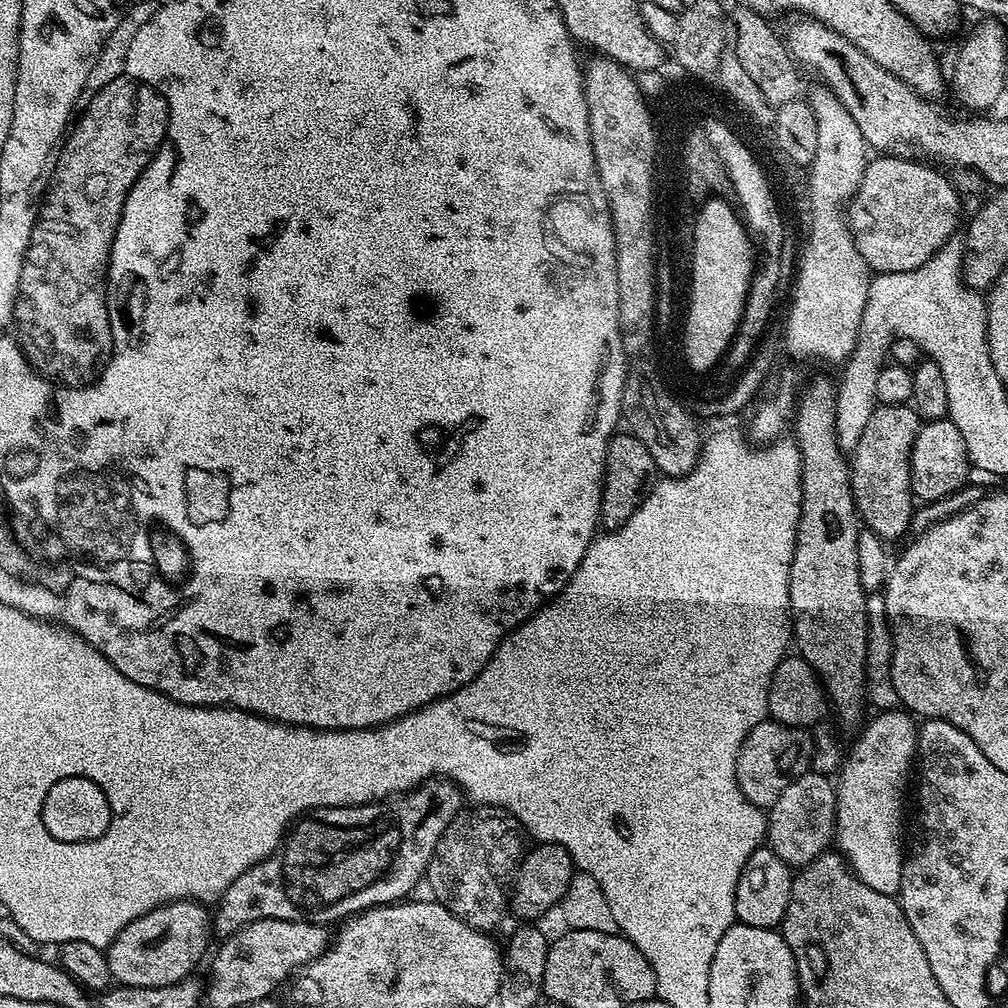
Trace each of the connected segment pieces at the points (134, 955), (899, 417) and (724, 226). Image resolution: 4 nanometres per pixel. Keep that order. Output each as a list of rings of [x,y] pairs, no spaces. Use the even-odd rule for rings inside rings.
[[[174,900],[171,904],[161,904],[150,910],[142,918],[130,922],[108,945],[110,974],[117,985],[142,986],[143,988],[161,988],[187,980],[193,975],[192,967],[204,956],[210,936],[210,912],[203,903],[194,900]]]
[[[911,403],[877,404],[874,414],[870,414],[866,427],[862,429],[858,446],[850,452],[856,511],[860,514],[863,527],[884,542],[898,539],[912,527],[912,447],[921,427],[921,418]]]
[[[728,201],[708,204],[704,216],[698,217],[696,228],[696,300],[692,300],[692,319],[688,324],[688,357],[696,368],[709,368],[712,360],[720,356],[720,348],[725,348],[728,338],[734,338],[739,326],[740,304],[744,299],[744,284],[748,284],[748,240],[744,240],[742,227],[736,224],[732,212],[728,212]]]

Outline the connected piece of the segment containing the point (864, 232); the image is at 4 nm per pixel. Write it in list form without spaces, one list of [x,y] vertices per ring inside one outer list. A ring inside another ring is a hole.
[[[880,154],[869,159],[860,188],[846,209],[848,229],[852,232],[854,246],[858,246],[858,254],[862,254],[862,258],[868,263],[873,273],[918,270],[922,262],[929,260],[947,240],[957,235],[956,227],[960,224],[961,195],[952,187],[949,177],[944,172],[943,174],[935,172],[934,169],[927,168],[927,166],[932,167],[927,163],[912,159],[916,158],[887,154]]]

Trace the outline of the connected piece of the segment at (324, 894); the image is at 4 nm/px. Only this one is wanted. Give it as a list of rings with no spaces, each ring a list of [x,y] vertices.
[[[443,778],[425,780],[424,783],[418,785],[417,788],[412,789],[412,800],[406,804],[406,810],[404,810],[404,838],[406,838],[406,840],[404,840],[404,844],[402,844],[402,866],[400,866],[400,870],[398,870],[398,872],[402,872],[402,868],[406,870],[408,882],[406,882],[406,884],[404,884],[404,882],[398,882],[398,884],[390,884],[390,882],[386,882],[384,894],[380,894],[380,884],[378,884],[378,888],[374,888],[374,890],[366,890],[366,894],[358,894],[358,892],[354,892],[354,890],[350,890],[350,888],[348,888],[348,882],[340,882],[340,846],[338,846],[338,830],[324,828],[324,832],[322,832],[322,828],[320,828],[320,826],[306,826],[306,844],[304,844],[302,834],[300,834],[300,838],[292,840],[292,848],[288,846],[288,843],[286,843],[286,846],[280,846],[276,849],[276,851],[269,854],[268,857],[262,862],[258,862],[253,868],[246,870],[238,878],[234,878],[234,882],[230,882],[230,886],[225,892],[222,893],[222,895],[220,895],[218,903],[215,905],[215,908],[217,907],[216,912],[214,908],[215,935],[217,932],[217,934],[220,935],[220,938],[233,936],[239,928],[244,928],[247,924],[253,924],[259,920],[306,920],[313,924],[323,924],[328,926],[331,925],[331,920],[341,919],[340,921],[343,921],[345,918],[351,917],[353,914],[359,914],[367,909],[379,908],[385,904],[403,901],[409,894],[415,893],[414,891],[418,888],[419,882],[421,883],[421,881],[425,879],[428,871],[428,863],[434,854],[434,850],[438,846],[438,842],[442,838],[442,834],[446,834],[446,826],[450,826],[452,819],[462,810],[463,804],[460,803],[465,803],[465,800],[466,797],[462,789],[459,788],[459,786],[457,786],[457,784],[455,784],[452,780],[445,780]]]

